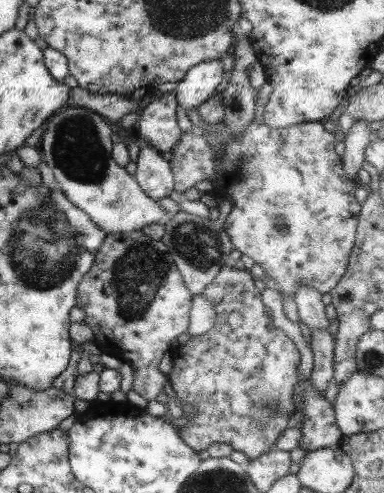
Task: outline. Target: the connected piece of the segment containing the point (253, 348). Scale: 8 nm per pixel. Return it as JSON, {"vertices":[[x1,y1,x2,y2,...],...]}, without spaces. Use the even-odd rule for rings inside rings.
{"vertices":[[233,264,223,266,202,295,214,306,216,324,206,334,173,347,171,371,168,372,178,400,190,404,196,411,194,416,187,418,186,426,179,428,180,438,195,451,207,450,214,442,226,442,252,461,276,448,276,441,288,429,290,418,296,413,292,398,300,379,300,352,292,339,272,323,271,310,264,306,261,290,254,285,248,270,236,269]]}

